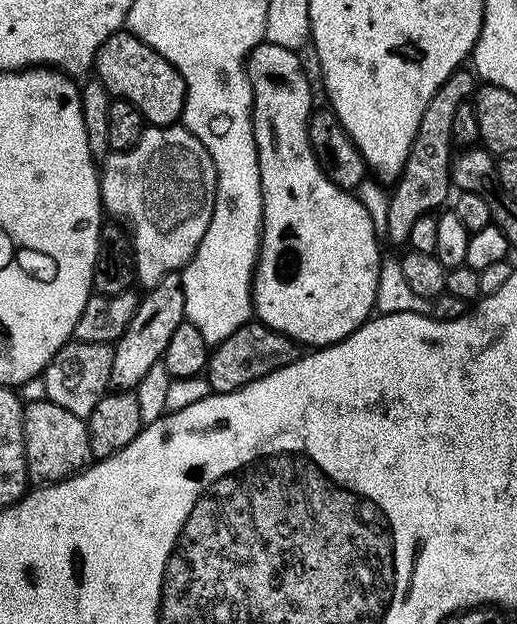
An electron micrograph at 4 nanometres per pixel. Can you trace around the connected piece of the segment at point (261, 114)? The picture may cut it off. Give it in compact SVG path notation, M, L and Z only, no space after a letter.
M263 40L246 57L246 74L250 78L250 86L254 89L254 143L258 145L258 163L260 164L260 184L262 185L262 242L258 245L258 263L254 266L254 296L253 313L257 321L263 322L281 334L287 334L295 344L306 348L321 348L342 342L352 332L356 332L375 313L376 284L378 283L378 268L380 253L378 254L378 238L374 235L374 222L366 211L366 206L351 191L342 190L325 174L316 160L310 147L308 128L310 127L310 82L302 75L302 62L293 49L280 47L278 44Z

